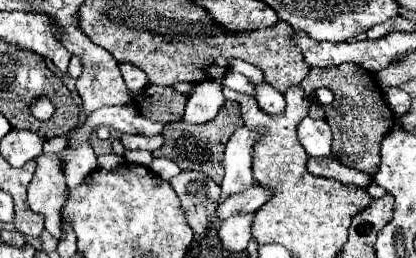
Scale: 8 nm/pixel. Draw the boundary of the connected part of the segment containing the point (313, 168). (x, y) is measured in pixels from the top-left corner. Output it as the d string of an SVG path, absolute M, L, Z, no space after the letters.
M309 158L307 160L307 170L313 176L325 176L339 180L343 184L355 184L359 188L367 188L371 184L371 176L365 172L357 172L353 168L347 168L339 164L339 160L329 160L329 158Z

